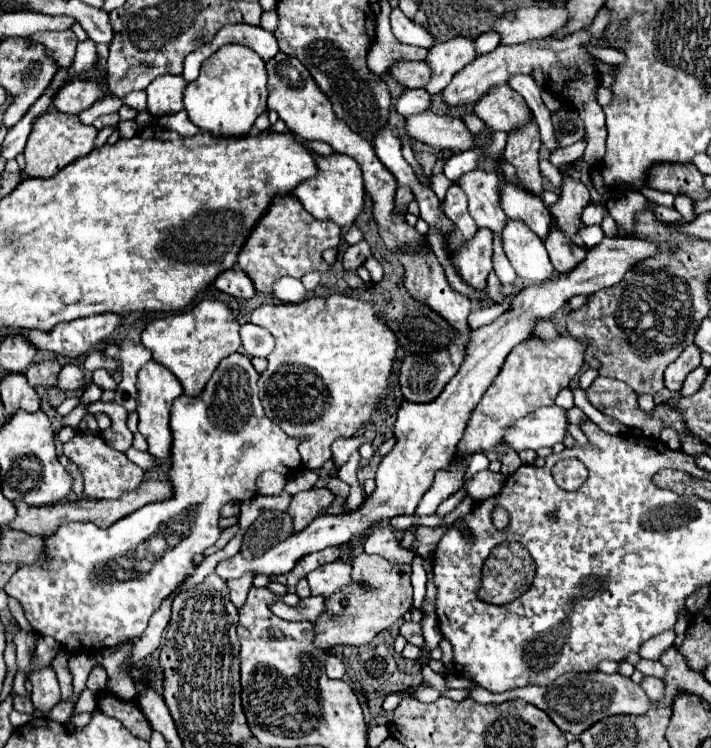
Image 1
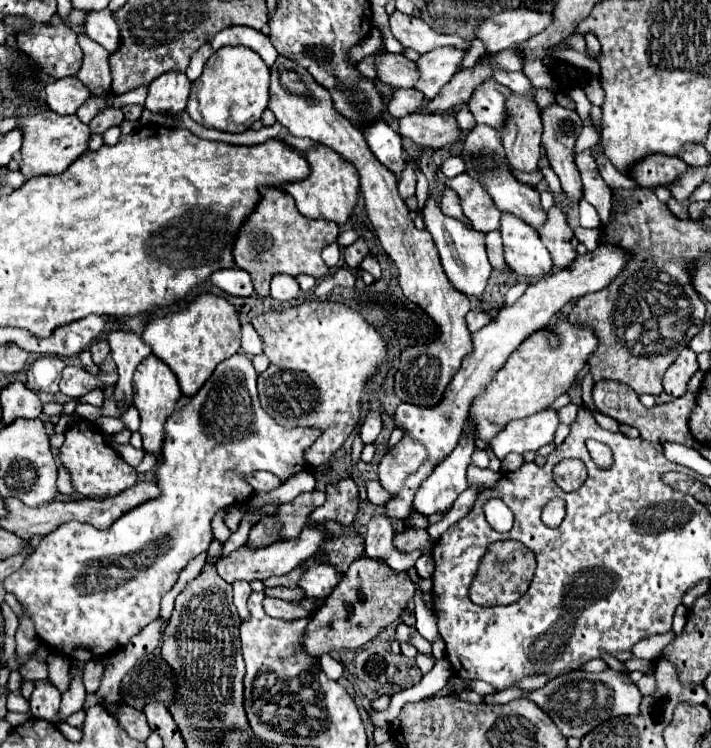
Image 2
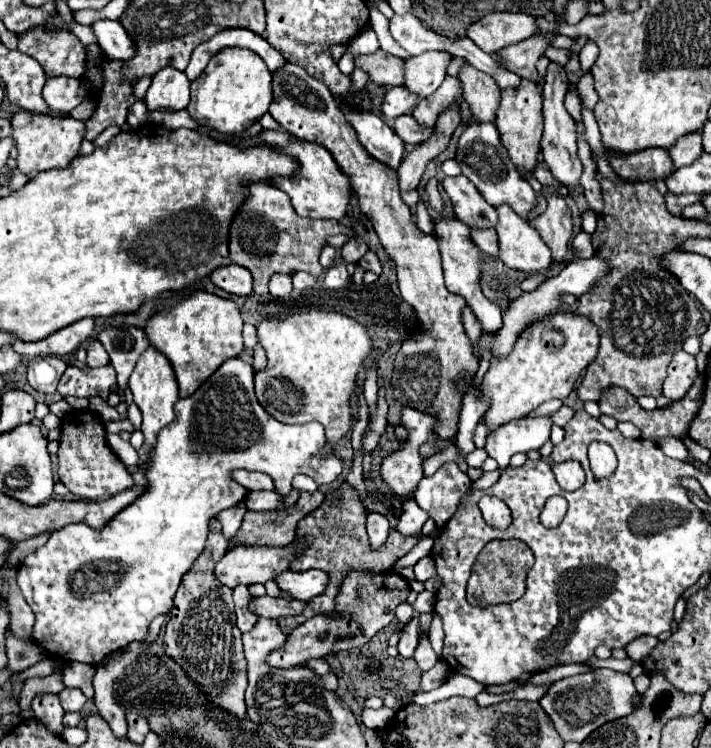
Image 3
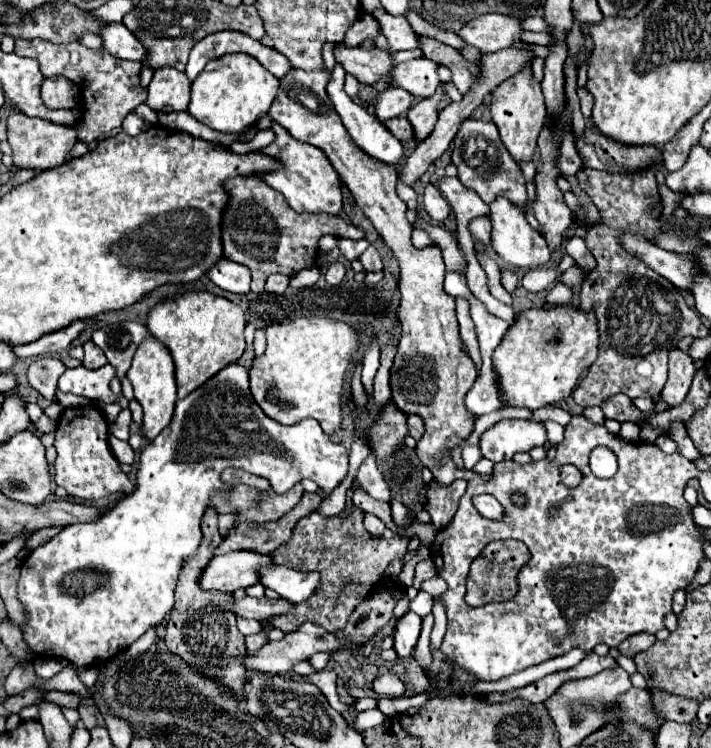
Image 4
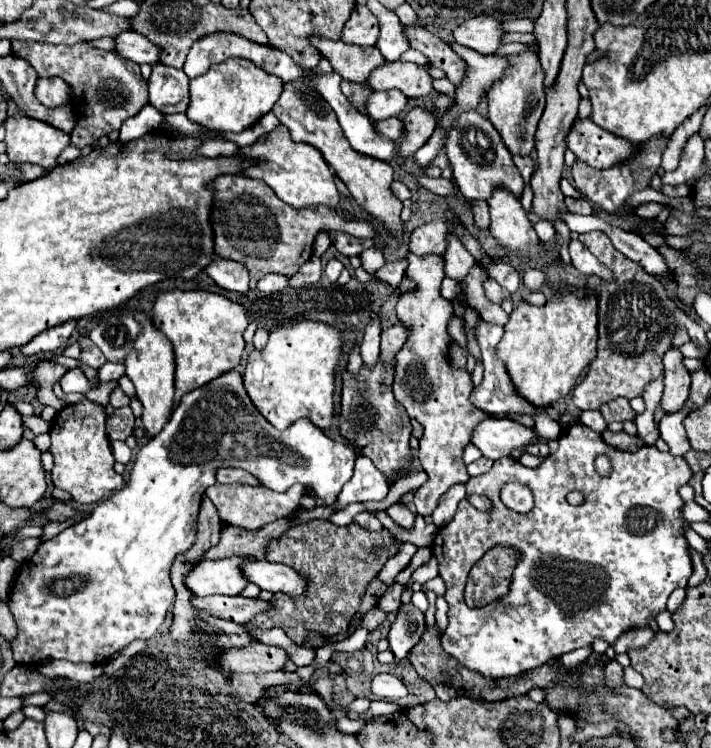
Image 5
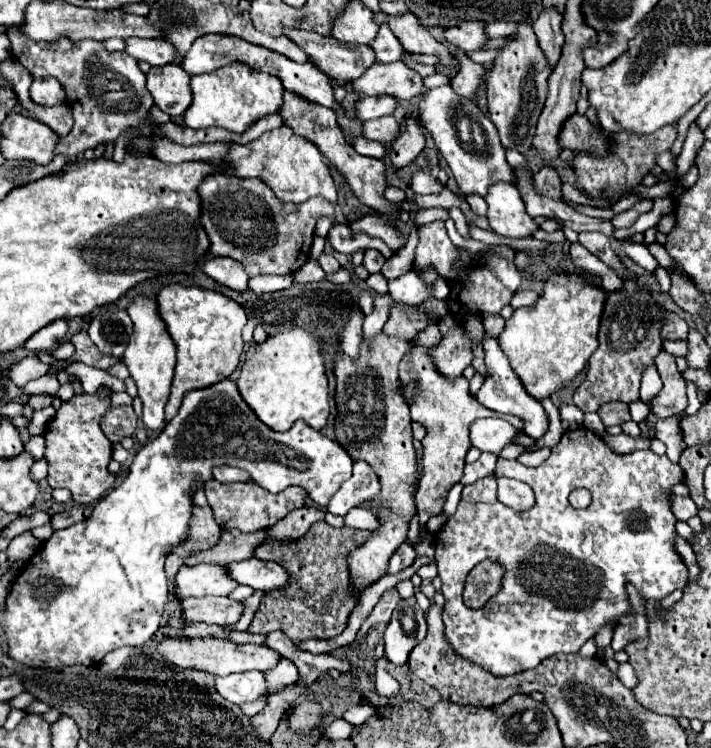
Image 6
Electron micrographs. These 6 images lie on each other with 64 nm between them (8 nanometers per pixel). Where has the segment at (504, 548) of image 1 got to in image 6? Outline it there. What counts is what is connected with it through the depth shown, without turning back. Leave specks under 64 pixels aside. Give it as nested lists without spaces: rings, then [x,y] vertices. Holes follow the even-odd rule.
[[[480,562],[476,568],[472,568],[464,586],[464,604],[468,608],[482,608],[490,596],[500,590],[502,572],[504,570],[500,564],[490,562]]]

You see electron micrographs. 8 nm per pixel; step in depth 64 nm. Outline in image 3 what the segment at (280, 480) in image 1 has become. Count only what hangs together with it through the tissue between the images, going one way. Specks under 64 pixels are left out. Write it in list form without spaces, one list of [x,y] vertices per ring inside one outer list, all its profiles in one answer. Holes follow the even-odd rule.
[[[234,470],[232,480],[242,484],[246,490],[274,490],[272,478],[264,476],[260,472],[248,472],[248,470]]]

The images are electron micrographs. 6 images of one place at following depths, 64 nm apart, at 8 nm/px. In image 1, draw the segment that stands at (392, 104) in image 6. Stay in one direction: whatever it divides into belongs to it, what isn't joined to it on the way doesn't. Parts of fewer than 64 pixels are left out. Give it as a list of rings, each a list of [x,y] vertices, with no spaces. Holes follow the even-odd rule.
[[[424,88],[418,90],[404,90],[404,94],[396,100],[394,108],[398,114],[402,116],[412,116],[416,112],[426,112],[432,106],[432,98],[428,96],[428,92],[424,92]]]

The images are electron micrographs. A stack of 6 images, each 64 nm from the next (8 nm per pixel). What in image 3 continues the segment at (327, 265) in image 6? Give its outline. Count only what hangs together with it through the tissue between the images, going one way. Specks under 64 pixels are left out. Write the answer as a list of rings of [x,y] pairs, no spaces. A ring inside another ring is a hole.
[[[334,264],[328,272],[326,272],[326,288],[340,288],[340,286],[348,286],[348,280],[350,280],[350,274],[346,270],[344,264]]]

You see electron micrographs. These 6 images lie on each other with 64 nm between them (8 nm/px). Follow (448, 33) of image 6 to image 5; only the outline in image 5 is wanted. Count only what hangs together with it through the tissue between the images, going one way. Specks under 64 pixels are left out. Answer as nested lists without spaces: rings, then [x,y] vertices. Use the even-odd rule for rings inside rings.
[[[476,16],[464,20],[458,28],[452,30],[452,36],[458,44],[472,48],[480,54],[492,54],[500,46],[502,24],[490,16]]]

